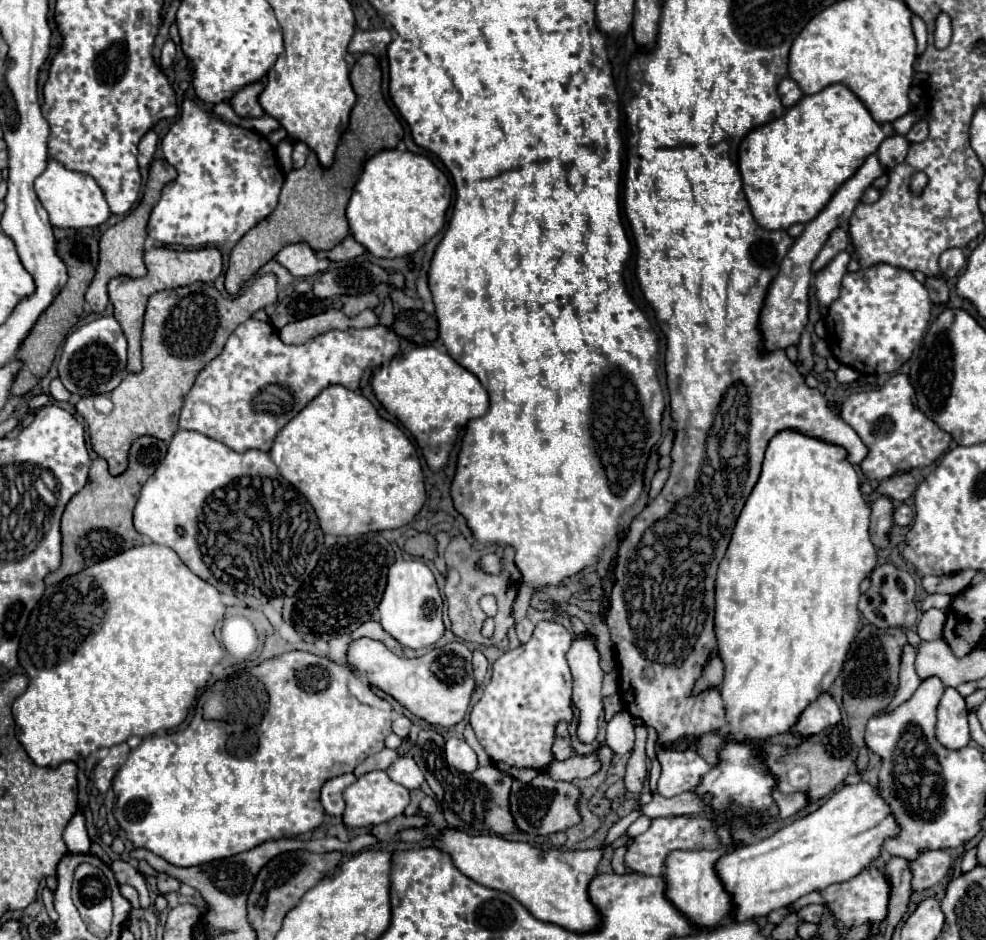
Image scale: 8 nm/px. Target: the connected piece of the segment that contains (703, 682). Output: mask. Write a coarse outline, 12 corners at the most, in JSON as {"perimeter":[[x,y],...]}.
{"perimeter":[[714,657],[694,685],[702,693],[722,685],[722,661]]}

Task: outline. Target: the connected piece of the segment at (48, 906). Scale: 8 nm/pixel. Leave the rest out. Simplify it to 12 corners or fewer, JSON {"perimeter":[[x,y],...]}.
{"perimeter":[[46,887],[42,891],[44,907],[52,922],[58,914],[53,904],[54,893]]}

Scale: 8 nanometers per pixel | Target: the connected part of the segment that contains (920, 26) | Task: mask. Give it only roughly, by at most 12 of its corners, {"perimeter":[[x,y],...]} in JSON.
{"perimeter":[[912,15],[912,29],[918,53],[926,49],[926,23]]}

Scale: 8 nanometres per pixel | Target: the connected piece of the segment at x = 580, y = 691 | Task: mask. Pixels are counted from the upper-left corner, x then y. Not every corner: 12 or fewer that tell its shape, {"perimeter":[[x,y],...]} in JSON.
{"perimeter":[[594,635],[578,637],[566,659],[578,739],[598,735],[602,677]]}

